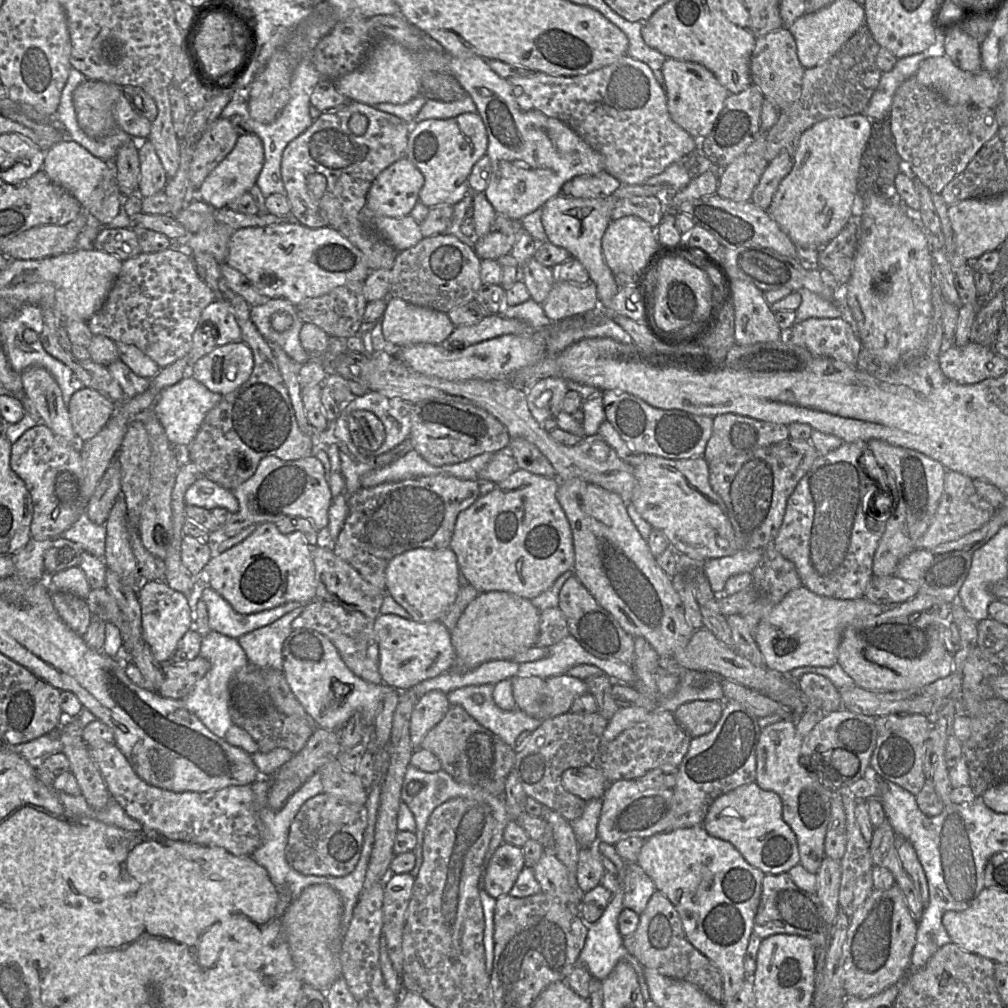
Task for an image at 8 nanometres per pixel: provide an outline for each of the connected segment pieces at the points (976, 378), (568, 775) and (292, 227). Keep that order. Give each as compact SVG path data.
M969 342L963 347L952 343L939 354L943 374L961 385L970 385L990 378L987 364L995 355L993 347Z
M593 765L565 770L561 783L567 792L585 802L603 798L609 784L601 771Z
M298 222L235 230L225 263L245 275L269 299L282 298L294 305L348 282L364 282L370 272L361 251L337 230L309 228Z

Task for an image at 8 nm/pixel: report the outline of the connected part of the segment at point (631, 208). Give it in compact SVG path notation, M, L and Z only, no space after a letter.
M632 196L619 200L611 212L611 220L634 215L652 228L660 223L664 215L664 200L655 196Z

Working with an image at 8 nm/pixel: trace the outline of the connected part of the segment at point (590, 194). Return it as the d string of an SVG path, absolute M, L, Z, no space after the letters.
M601 171L595 175L576 176L565 182L560 194L571 198L601 198L611 195L621 185L615 177Z

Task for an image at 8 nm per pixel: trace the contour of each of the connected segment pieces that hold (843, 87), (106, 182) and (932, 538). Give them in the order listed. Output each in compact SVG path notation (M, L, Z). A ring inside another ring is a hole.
M865 24L829 60L804 69L800 97L790 107L779 111L777 122L766 132L768 163L781 153L793 156L801 135L814 124L830 117L864 113L882 75L876 63L880 48Z
M65 137L45 151L43 171L52 182L68 191L81 204L82 210L95 217L100 224L109 224L118 214L122 198L110 164Z
M946 470L944 487L936 512L916 548L932 549L936 546L957 540L984 526L996 513L996 509L982 499L973 485L973 480L955 471Z

